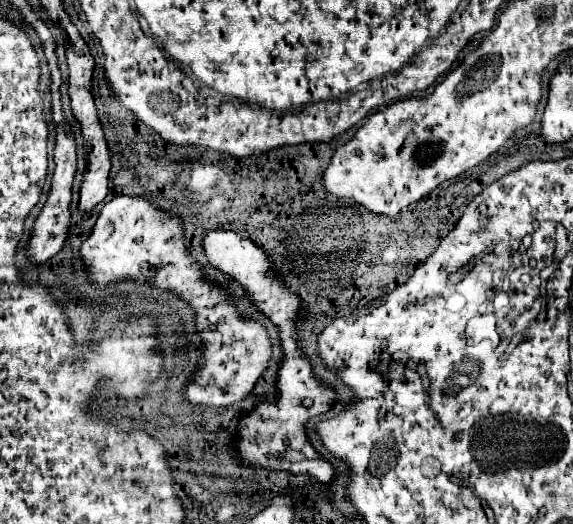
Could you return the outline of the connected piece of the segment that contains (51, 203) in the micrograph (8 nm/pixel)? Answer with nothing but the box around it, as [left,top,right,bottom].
[26,133,76,263]

